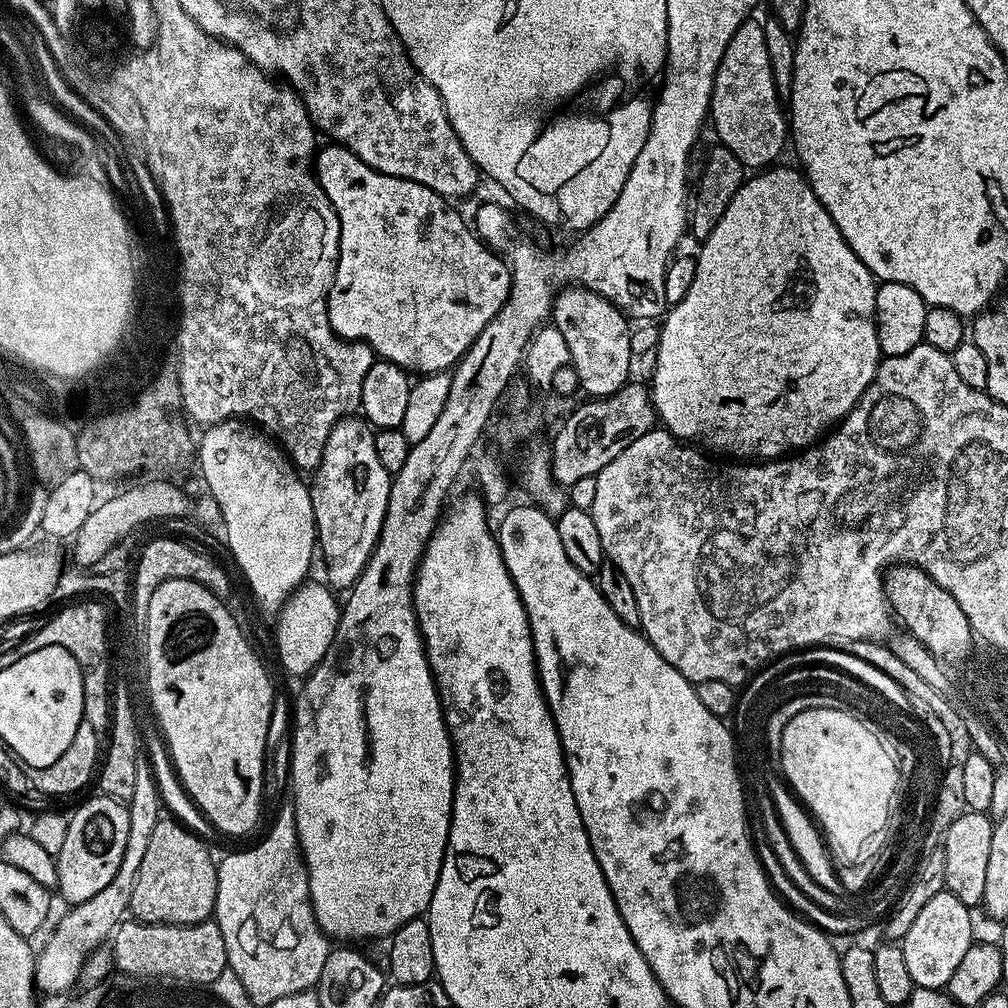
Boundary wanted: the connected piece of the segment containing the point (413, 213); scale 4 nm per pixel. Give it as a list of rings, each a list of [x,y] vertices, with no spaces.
[[[335,142],[329,143],[329,148],[321,147],[319,151],[315,153],[314,156],[314,173],[318,183],[322,190],[325,191],[326,196],[329,198],[330,202],[333,204],[334,210],[337,212],[338,222],[341,226],[341,238],[340,238],[340,253],[337,258],[337,272],[334,274],[333,284],[330,286],[329,296],[328,296],[328,314],[330,326],[341,337],[342,340],[361,340],[364,341],[373,349],[375,355],[381,360],[388,360],[390,363],[397,364],[398,367],[404,369],[408,374],[431,374],[433,372],[448,372],[453,366],[460,363],[460,360],[468,352],[468,348],[473,342],[478,338],[478,334],[482,334],[482,330],[492,319],[494,314],[498,314],[498,310],[502,310],[502,306],[506,302],[506,298],[510,294],[512,289],[512,270],[508,267],[507,263],[497,253],[493,252],[479,236],[476,235],[475,231],[451,208],[449,201],[443,196],[439,196],[434,190],[430,190],[426,186],[422,186],[418,182],[413,180],[407,180],[406,178],[398,178],[397,176],[391,176],[390,174],[382,174],[378,170],[374,170],[370,166],[366,166],[366,162],[362,162],[362,158],[358,158],[349,148],[343,148],[341,144]]]

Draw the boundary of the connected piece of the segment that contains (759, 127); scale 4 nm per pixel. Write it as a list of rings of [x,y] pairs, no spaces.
[[[749,18],[734,30],[734,36],[726,46],[726,52],[722,54],[722,62],[716,71],[714,86],[712,87],[712,107],[710,109],[710,124],[716,127],[716,136],[723,147],[731,150],[745,169],[764,170],[775,165],[784,148],[784,140],[789,139],[790,124],[786,119],[786,108],[782,103],[782,97],[775,86],[774,74],[771,72],[770,57],[766,52],[766,39],[764,25],[756,18]]]

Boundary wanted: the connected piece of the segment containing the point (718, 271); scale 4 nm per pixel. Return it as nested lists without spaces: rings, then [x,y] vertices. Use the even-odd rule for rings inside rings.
[[[769,167],[753,175],[756,176],[753,180],[752,177],[745,179],[734,194],[734,198],[730,198],[730,206],[726,206],[714,230],[710,230],[708,237],[699,245],[696,273],[693,274],[684,297],[669,307],[659,325],[660,341],[656,344],[656,365],[652,368],[652,382],[650,381],[653,410],[656,412],[657,421],[677,440],[692,446],[725,452],[728,455],[725,457],[728,458],[755,458],[760,462],[780,458],[785,454],[792,454],[815,445],[829,429],[839,425],[876,377],[882,359],[876,333],[876,277],[860,261],[858,254],[850,250],[838,226],[834,226],[826,206],[822,206],[822,202],[808,184],[803,171],[795,167],[780,167]]]

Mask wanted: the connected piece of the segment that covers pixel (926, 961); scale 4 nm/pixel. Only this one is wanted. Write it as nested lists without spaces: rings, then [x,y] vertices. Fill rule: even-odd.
[[[950,891],[934,894],[926,906],[922,906],[918,918],[914,918],[914,926],[902,939],[906,970],[910,970],[913,985],[918,988],[947,989],[954,970],[958,970],[958,962],[962,962],[966,950],[974,942],[971,930],[971,911]]]

